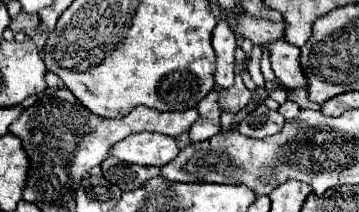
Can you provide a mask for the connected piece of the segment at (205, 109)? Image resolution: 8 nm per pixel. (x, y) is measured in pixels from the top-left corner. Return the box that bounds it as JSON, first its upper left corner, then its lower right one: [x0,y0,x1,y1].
[189,91,221,141]

